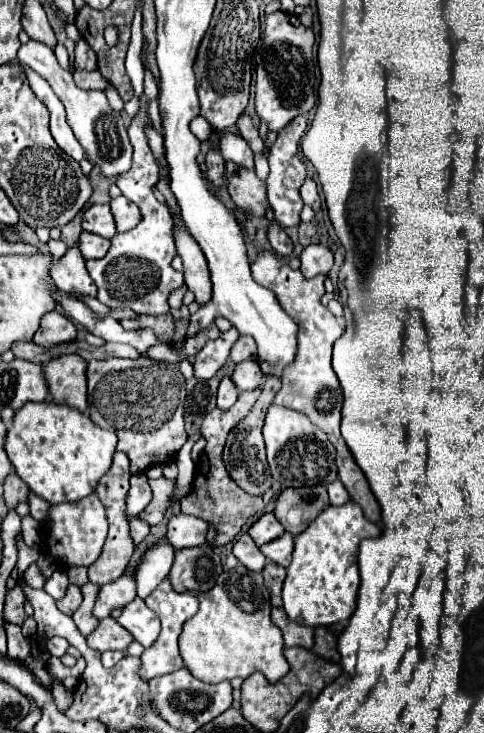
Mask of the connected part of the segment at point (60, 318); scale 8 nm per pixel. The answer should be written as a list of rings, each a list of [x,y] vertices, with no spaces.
[[[51,311],[47,315],[43,315],[41,319],[41,327],[33,337],[33,343],[41,345],[41,347],[53,347],[59,343],[67,343],[73,341],[77,337],[77,327],[73,325],[73,321],[65,319],[65,315]]]

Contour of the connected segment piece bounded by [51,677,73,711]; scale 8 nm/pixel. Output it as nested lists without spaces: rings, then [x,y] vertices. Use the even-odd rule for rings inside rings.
[[[51,677],[51,693],[55,697],[55,705],[59,707],[59,711],[67,711],[71,705],[71,691],[67,691],[55,677]]]

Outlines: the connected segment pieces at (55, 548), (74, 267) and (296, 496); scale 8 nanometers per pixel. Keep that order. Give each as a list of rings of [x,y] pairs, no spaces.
[[[89,495],[81,501],[73,503],[59,503],[51,505],[49,511],[49,531],[45,539],[45,549],[59,559],[63,565],[85,565],[89,567],[101,553],[101,543],[105,541],[107,535],[107,515],[103,503],[97,499],[97,495]]]
[[[77,243],[73,247],[69,247],[67,253],[59,261],[53,261],[51,279],[53,279],[55,287],[63,293],[77,291],[77,293],[93,295],[93,297],[97,295],[97,287],[85,269],[85,259],[83,259]]]
[[[317,487],[317,493],[301,493],[301,489],[285,489],[275,503],[275,517],[285,525],[291,535],[303,531],[323,509],[329,507],[325,487]]]

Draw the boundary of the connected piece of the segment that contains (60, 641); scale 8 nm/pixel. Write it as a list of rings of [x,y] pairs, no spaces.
[[[51,637],[47,641],[47,649],[53,657],[63,657],[67,653],[67,647],[69,647],[69,643],[63,637]]]

